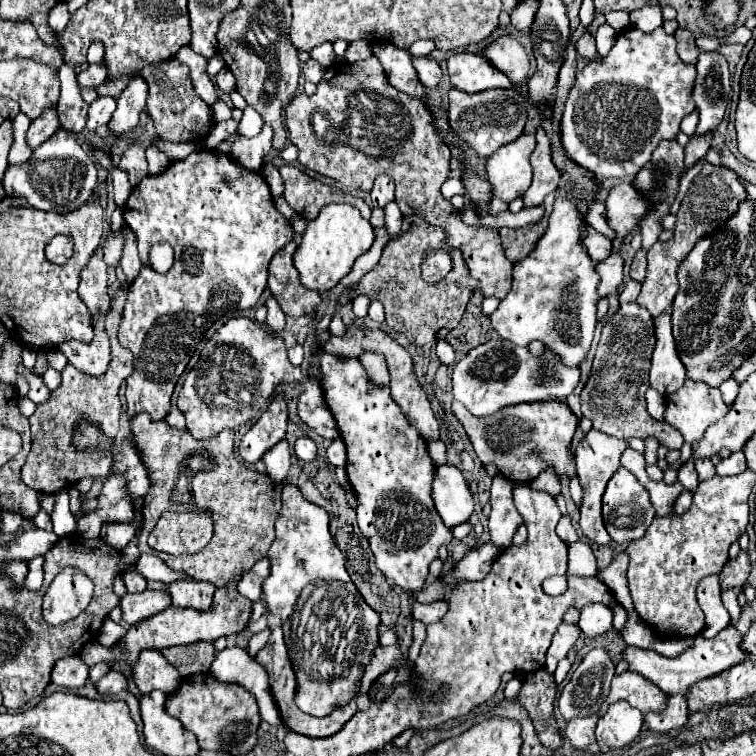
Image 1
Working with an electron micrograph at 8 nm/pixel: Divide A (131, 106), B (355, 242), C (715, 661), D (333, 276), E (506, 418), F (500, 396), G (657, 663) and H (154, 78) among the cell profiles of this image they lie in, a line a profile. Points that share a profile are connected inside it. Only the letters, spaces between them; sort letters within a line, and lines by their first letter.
A
B D
C G
E
F
H

